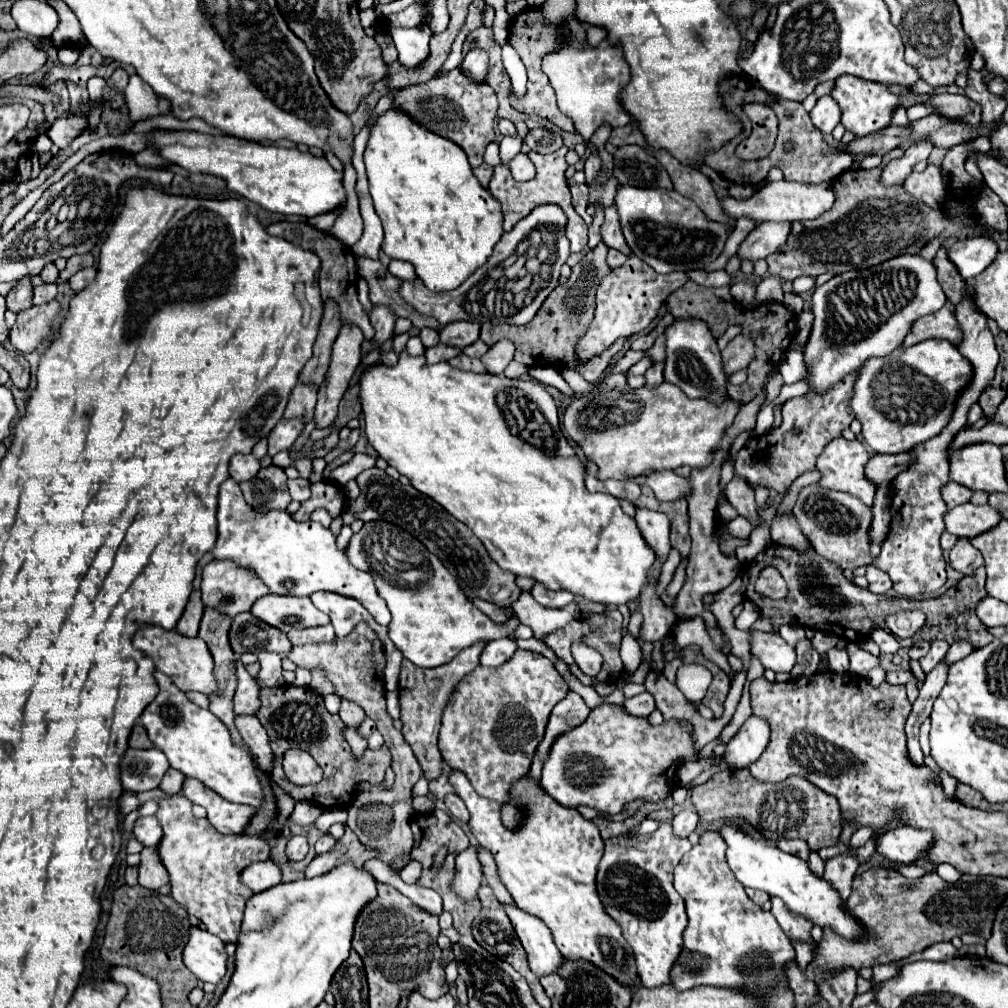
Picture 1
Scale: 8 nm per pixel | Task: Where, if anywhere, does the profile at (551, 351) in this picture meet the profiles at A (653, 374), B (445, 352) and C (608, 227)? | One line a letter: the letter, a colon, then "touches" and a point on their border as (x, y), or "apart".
A: apart
B: apart
C: touches (605, 244)

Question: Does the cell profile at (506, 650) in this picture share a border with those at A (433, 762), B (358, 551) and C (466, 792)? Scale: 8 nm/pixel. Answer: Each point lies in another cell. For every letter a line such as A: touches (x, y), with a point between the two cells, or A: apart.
A: touches (480, 653)
B: touches (498, 638)
C: apart

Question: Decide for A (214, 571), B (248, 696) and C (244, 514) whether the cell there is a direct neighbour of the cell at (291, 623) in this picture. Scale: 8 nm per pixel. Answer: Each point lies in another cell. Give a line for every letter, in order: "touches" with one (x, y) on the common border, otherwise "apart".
A: touches (258, 599)
B: apart
C: touches (289, 594)

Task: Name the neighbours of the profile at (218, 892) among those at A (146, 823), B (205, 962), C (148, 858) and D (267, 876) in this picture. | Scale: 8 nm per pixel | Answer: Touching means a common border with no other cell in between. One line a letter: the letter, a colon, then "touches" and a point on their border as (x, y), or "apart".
A: touches (161, 829)
B: touches (215, 935)
C: touches (163, 864)
D: touches (246, 867)

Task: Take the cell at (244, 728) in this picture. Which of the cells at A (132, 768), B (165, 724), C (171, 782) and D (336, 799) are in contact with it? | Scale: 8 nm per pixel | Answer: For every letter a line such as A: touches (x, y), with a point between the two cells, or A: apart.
A: apart
B: touches (253, 759)
C: apart
D: touches (268, 741)

